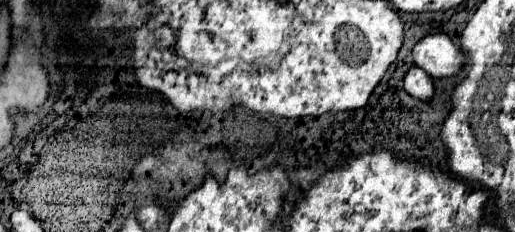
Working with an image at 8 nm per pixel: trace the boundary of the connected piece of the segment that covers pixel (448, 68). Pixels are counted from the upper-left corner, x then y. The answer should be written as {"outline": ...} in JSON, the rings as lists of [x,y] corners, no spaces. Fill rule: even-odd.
{"outline":[[[446,33],[424,37],[420,43],[416,43],[412,57],[414,65],[424,69],[434,79],[454,77],[466,65],[464,53],[452,43]]]}

